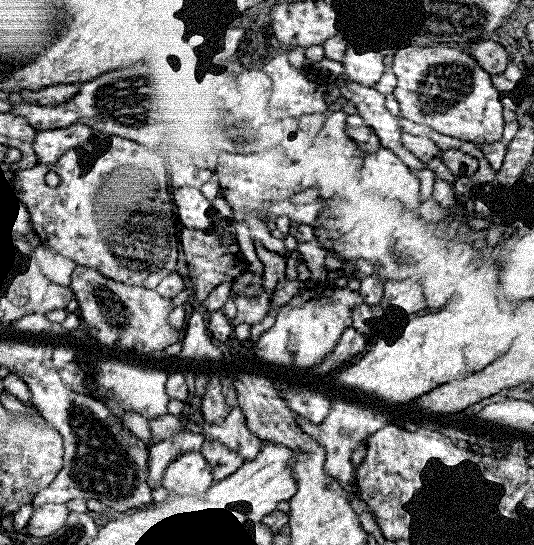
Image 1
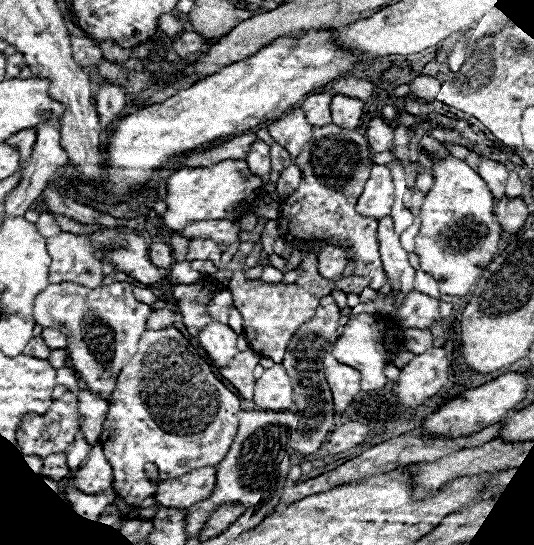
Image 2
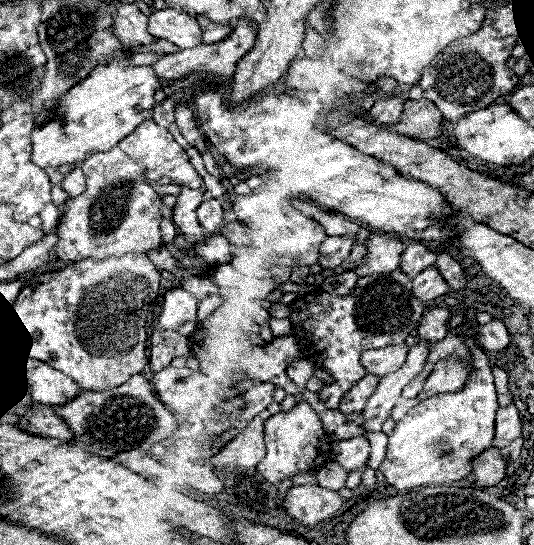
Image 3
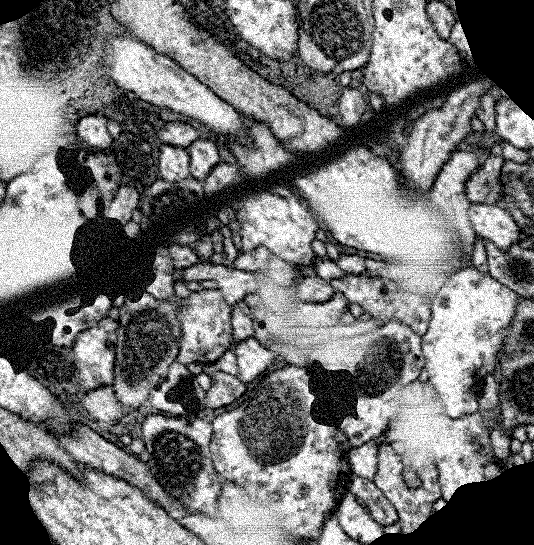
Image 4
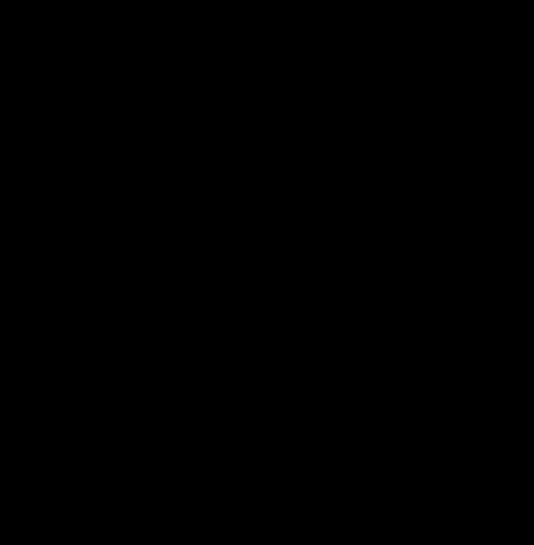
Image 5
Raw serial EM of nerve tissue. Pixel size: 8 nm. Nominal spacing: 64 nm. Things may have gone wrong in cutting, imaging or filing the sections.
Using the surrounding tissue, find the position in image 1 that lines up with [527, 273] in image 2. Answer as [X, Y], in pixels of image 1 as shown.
[460, 9]

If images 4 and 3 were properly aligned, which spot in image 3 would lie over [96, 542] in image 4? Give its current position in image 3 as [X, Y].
[100, 530]

